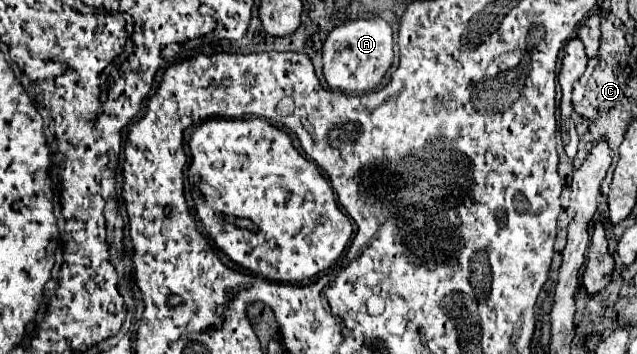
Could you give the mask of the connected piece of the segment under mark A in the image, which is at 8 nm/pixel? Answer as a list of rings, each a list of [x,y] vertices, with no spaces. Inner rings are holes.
[[[381,18],[357,20],[337,26],[329,32],[323,44],[323,76],[331,90],[341,92],[371,92],[385,78],[393,64],[393,30]]]

